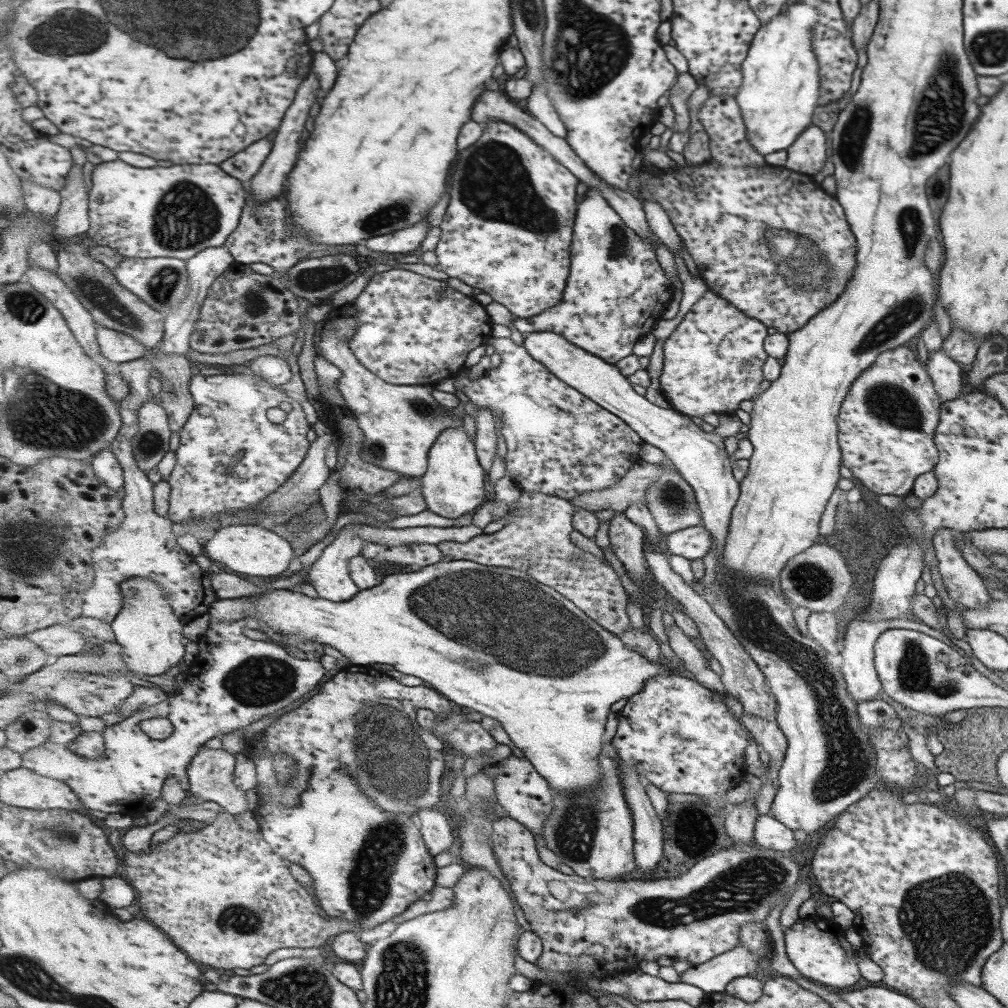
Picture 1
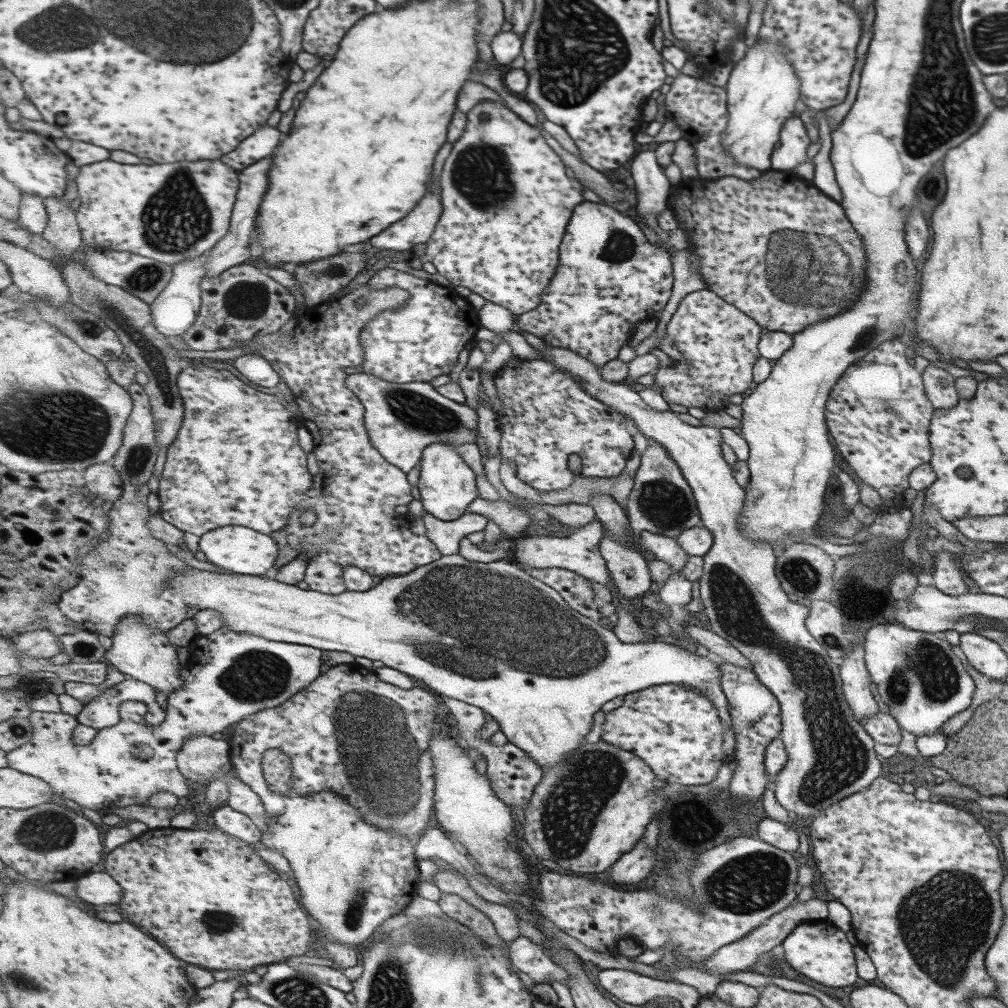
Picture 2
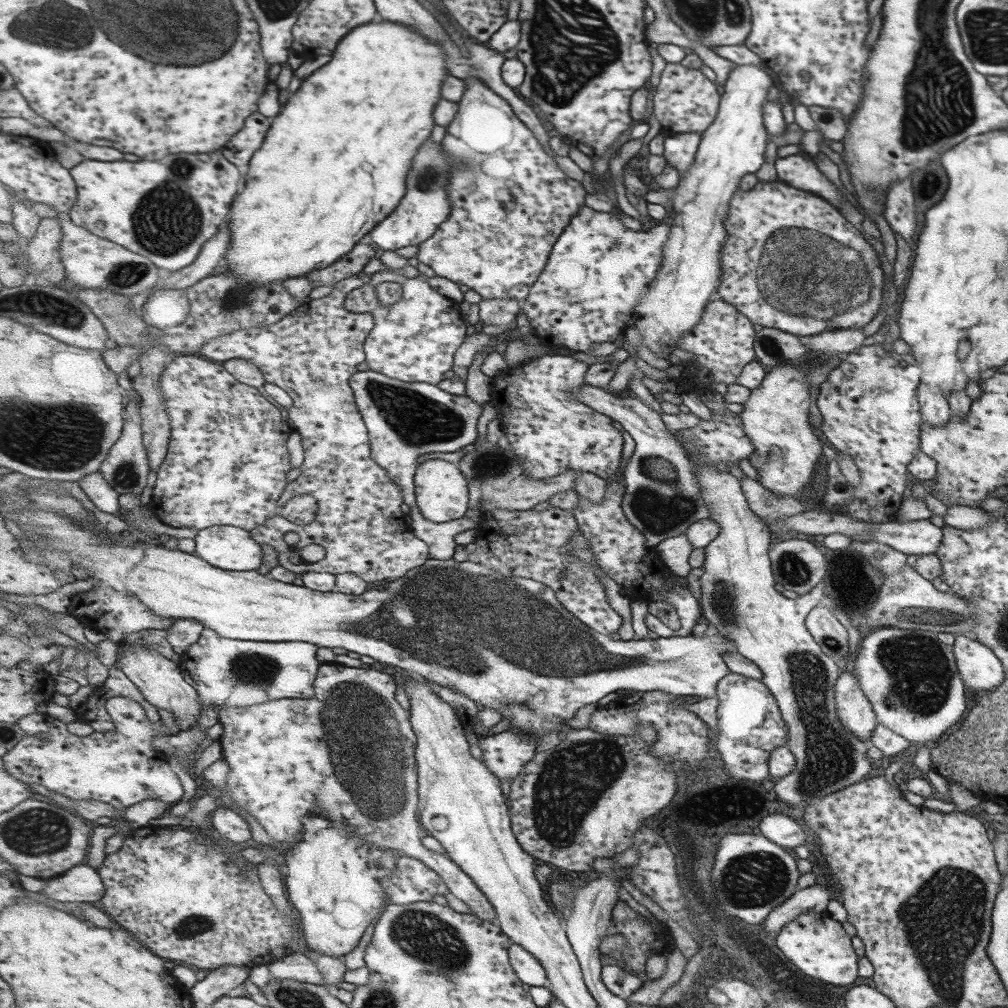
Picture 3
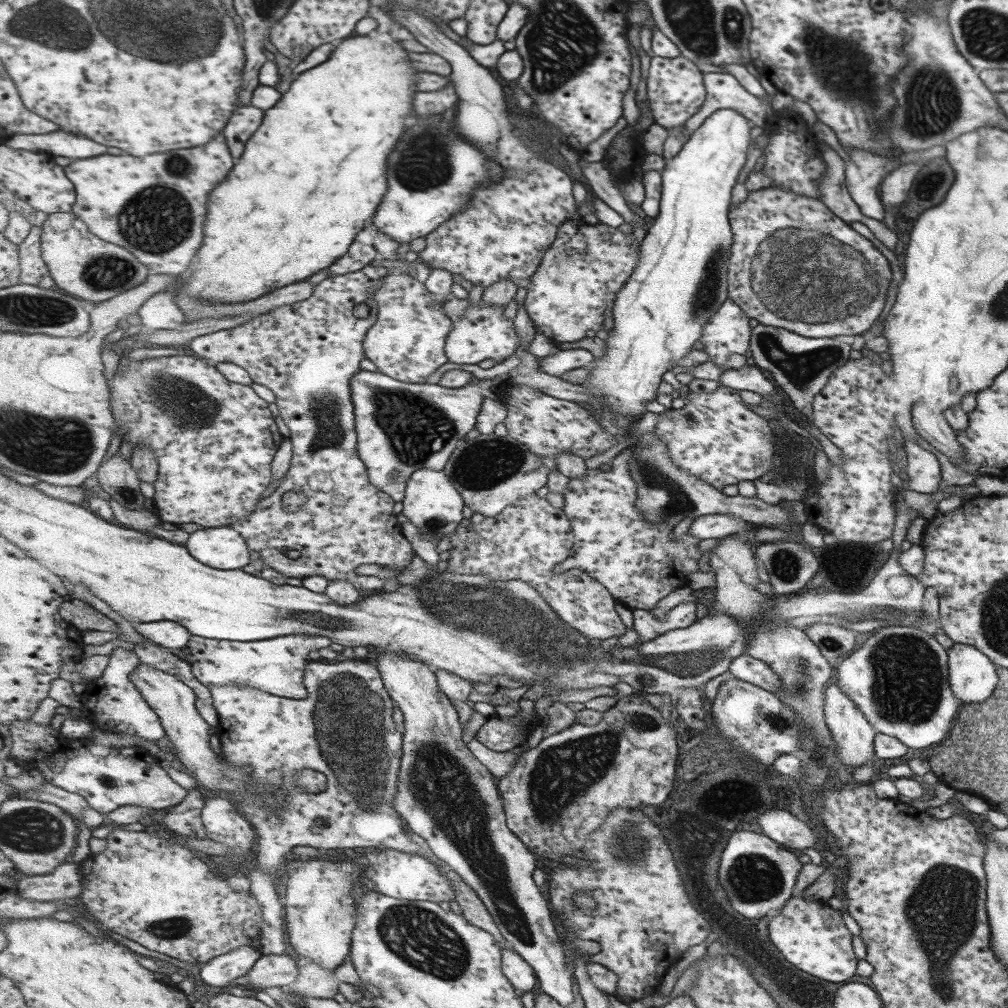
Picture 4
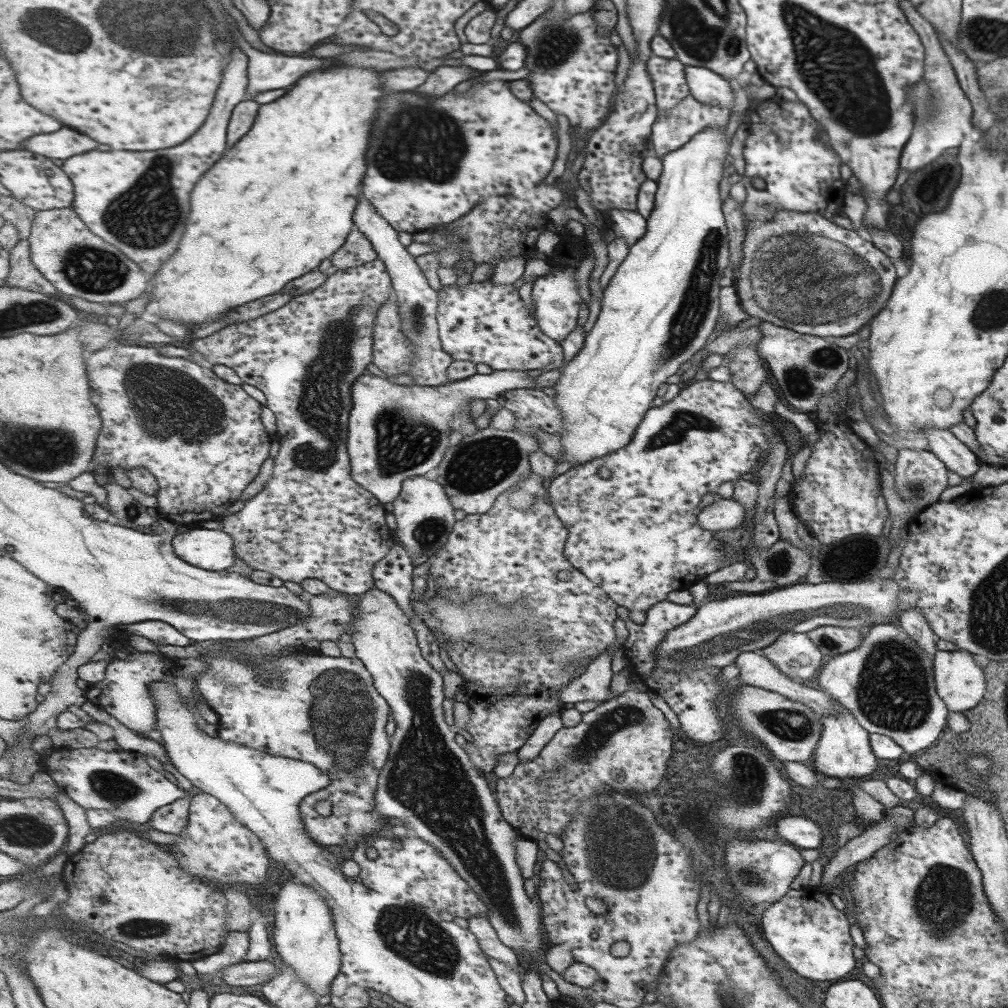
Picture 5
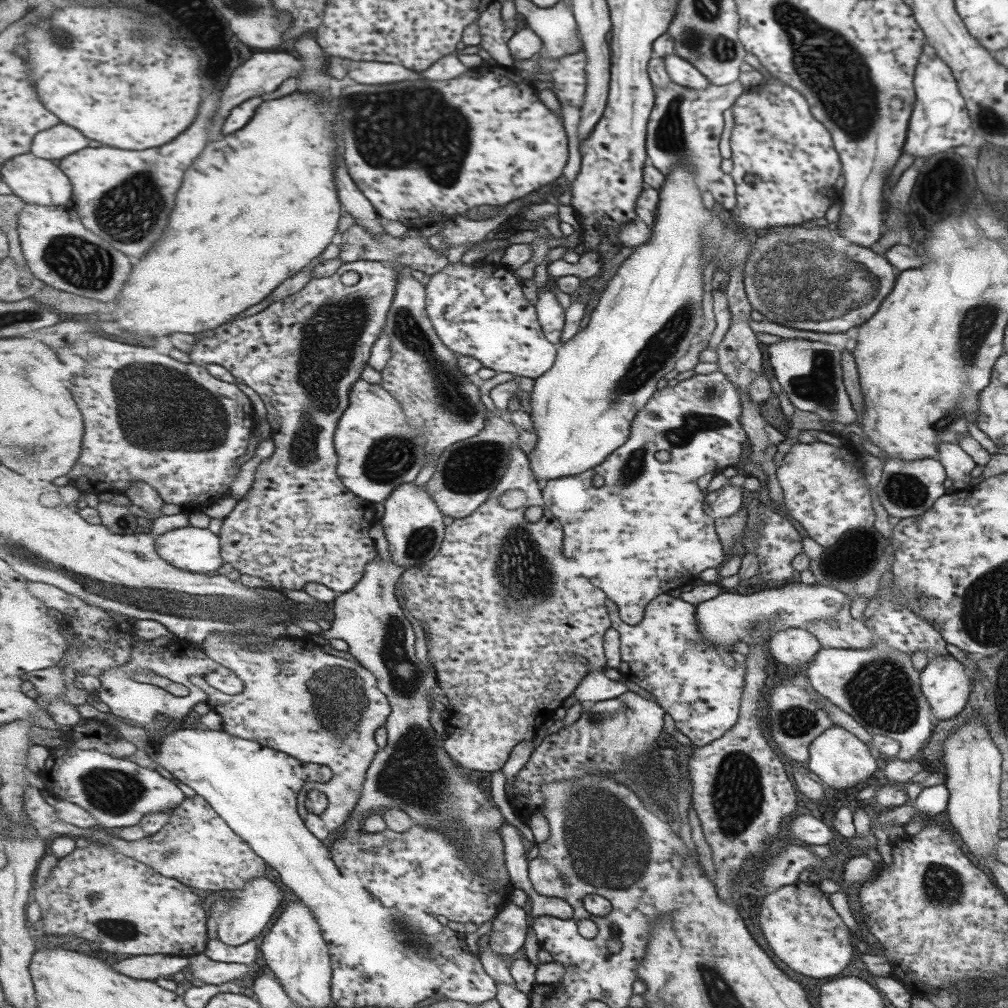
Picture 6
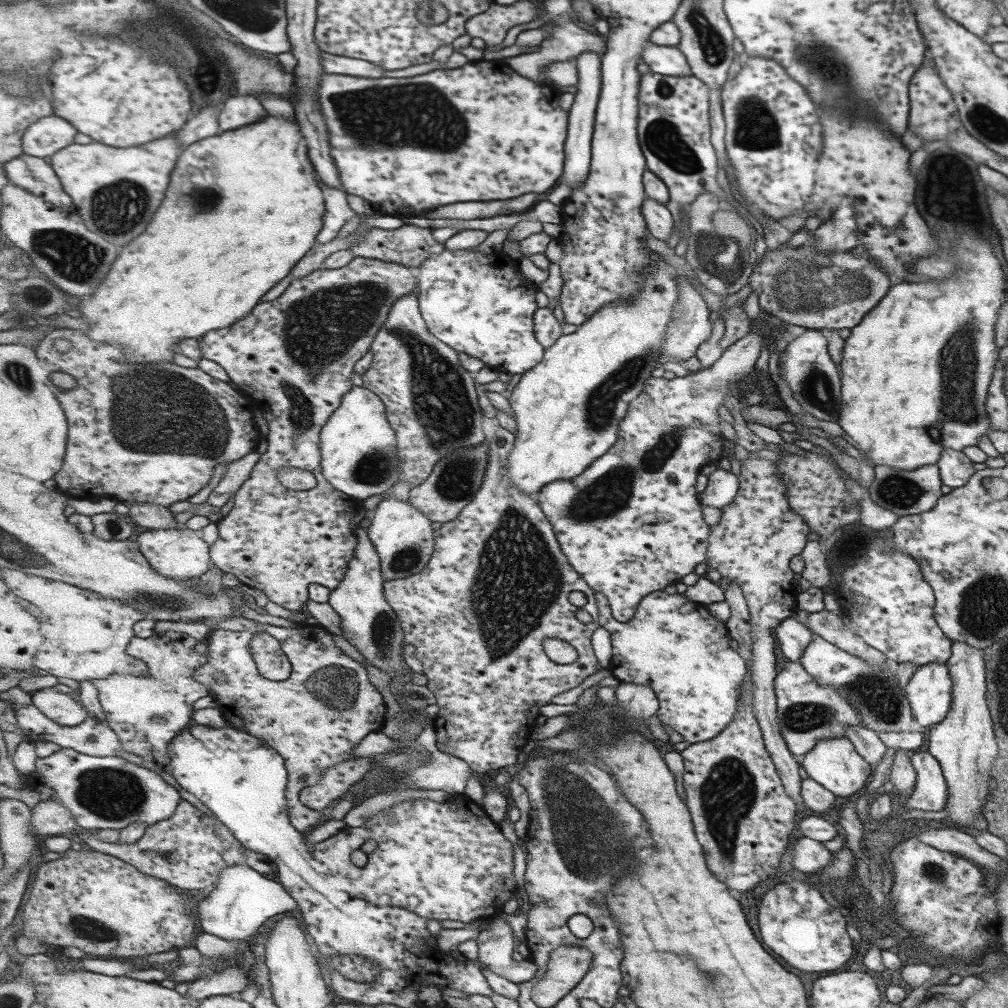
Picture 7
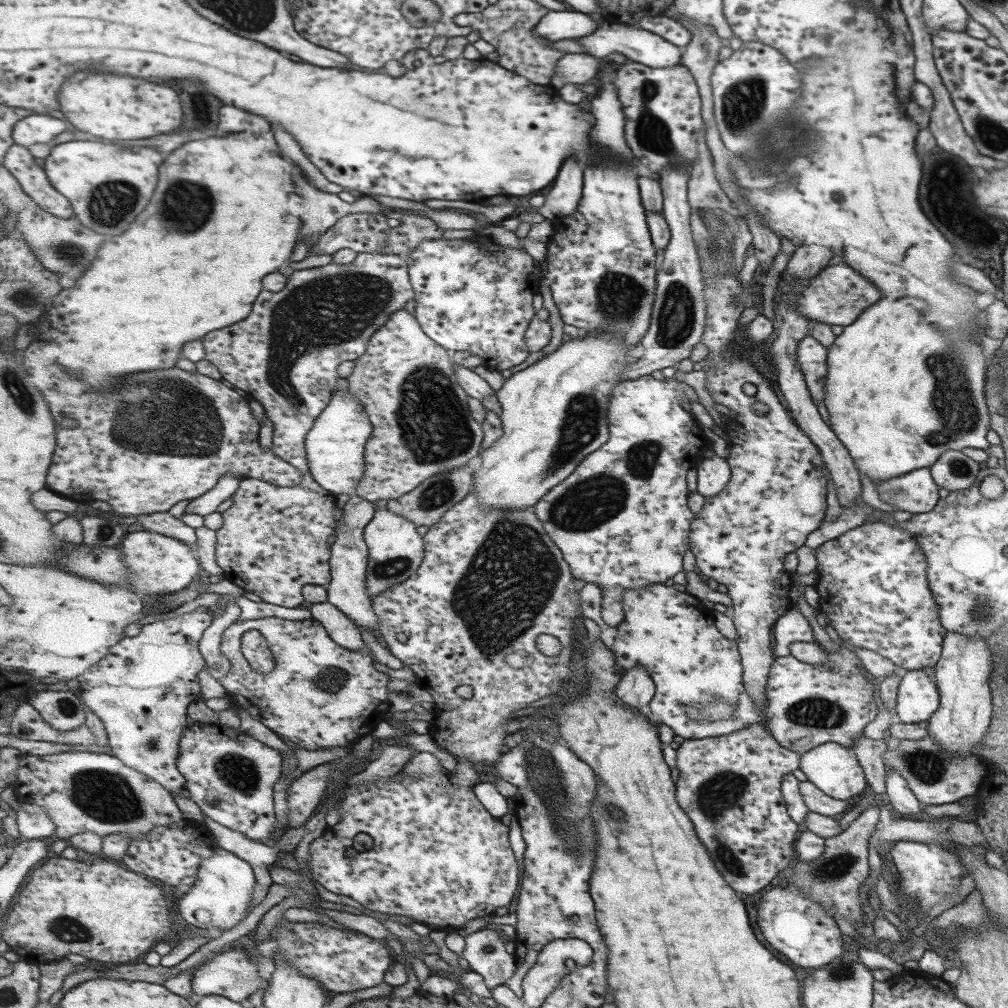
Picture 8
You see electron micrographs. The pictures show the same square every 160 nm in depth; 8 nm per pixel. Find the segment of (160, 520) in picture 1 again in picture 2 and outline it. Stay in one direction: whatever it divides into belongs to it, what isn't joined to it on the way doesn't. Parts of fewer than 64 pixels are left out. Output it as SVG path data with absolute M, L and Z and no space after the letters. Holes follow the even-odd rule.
M124 484L124 493L119 500L113 504L109 510L110 533L100 543L94 546L92 551L89 551L82 559L82 580L71 590L64 592L61 596L58 606L62 613L69 619L77 623L81 629L87 629L94 633L107 635L110 637L116 634L116 624L127 615L142 616L148 623L160 628L164 631L169 631L176 626L179 626L185 619L193 619L199 610L195 610L193 606L201 608L201 610L216 610L223 615L225 624L231 626L235 632L247 632L247 634L257 634L269 640L276 640L279 642L288 642L291 644L303 644L320 648L322 651L335 650L335 652L348 652L355 656L363 656L369 660L380 660L389 666L405 673L408 676L415 677L415 679L422 680L423 683L433 690L441 698L455 698L462 702L471 704L472 706L481 708L485 711L488 717L495 719L502 732L505 734L508 742L515 744L517 747L526 751L532 756L532 759L543 766L557 766L568 760L568 758L583 746L583 742L587 740L593 722L595 722L595 714L601 711L601 706L607 704L613 698L618 696L626 697L632 693L646 691L647 689L647 664L643 662L633 662L621 668L609 668L609 666L601 666L601 668L593 668L599 666L605 656L605 644L601 638L615 638L617 640L616 632L613 628L603 627L599 622L595 622L588 616L583 616L582 612L575 610L564 598L563 595L555 590L551 585L545 584L542 580L535 578L517 561L501 559L499 561L492 561L490 563L469 561L460 556L459 553L454 555L443 555L434 563L422 566L406 575L394 575L382 580L378 585L375 585L371 590L365 592L345 591L341 594L327 594L319 592L315 589L301 589L296 585L289 585L283 582L278 582L273 579L272 575L268 576L253 576L253 575L238 575L237 573L224 574L209 570L198 570L189 568L189 564L183 562L181 558L177 558L171 554L171 550L167 548L167 543L163 540L158 540L153 536L153 532L149 530L147 522L153 512L150 510L148 503L143 502L139 498L139 487L135 484Z

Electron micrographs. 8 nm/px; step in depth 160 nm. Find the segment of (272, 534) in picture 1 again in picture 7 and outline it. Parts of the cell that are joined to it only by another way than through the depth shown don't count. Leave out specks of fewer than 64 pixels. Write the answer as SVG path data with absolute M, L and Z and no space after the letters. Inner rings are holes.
M150 529L138 536L141 552L148 558L148 561L163 576L193 582L195 579L210 571L213 566L211 558L211 547L202 531L193 529Z

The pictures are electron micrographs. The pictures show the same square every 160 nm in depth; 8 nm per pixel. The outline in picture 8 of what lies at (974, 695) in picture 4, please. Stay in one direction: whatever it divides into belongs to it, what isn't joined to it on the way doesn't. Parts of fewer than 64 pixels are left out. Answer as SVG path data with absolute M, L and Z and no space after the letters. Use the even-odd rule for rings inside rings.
M921 669L903 672L897 693L890 700L899 723L926 723L939 707L939 694L933 682Z

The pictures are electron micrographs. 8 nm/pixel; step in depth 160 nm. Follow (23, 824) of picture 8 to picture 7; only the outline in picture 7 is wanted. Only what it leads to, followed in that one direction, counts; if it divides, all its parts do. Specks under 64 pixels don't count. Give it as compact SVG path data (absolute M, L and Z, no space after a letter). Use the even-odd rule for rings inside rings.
M39 801L32 809L31 824L36 834L49 837L71 835L77 828L73 813L60 802Z

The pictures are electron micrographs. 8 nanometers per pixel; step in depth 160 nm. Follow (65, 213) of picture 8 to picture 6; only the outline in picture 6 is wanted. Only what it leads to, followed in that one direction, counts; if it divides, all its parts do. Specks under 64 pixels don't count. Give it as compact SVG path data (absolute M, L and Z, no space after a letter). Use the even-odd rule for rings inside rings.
M24 154L10 158L2 166L2 179L12 188L12 194L19 196L26 204L61 206L73 203L74 186L61 167L51 160L39 158L36 154Z

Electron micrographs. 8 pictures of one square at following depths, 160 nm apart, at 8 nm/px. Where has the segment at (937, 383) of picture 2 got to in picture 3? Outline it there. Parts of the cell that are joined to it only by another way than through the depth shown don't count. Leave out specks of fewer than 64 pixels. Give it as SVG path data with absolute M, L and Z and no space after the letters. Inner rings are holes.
M924 381L919 382L917 388L923 422L934 427L943 427L951 420L950 405L946 397Z

